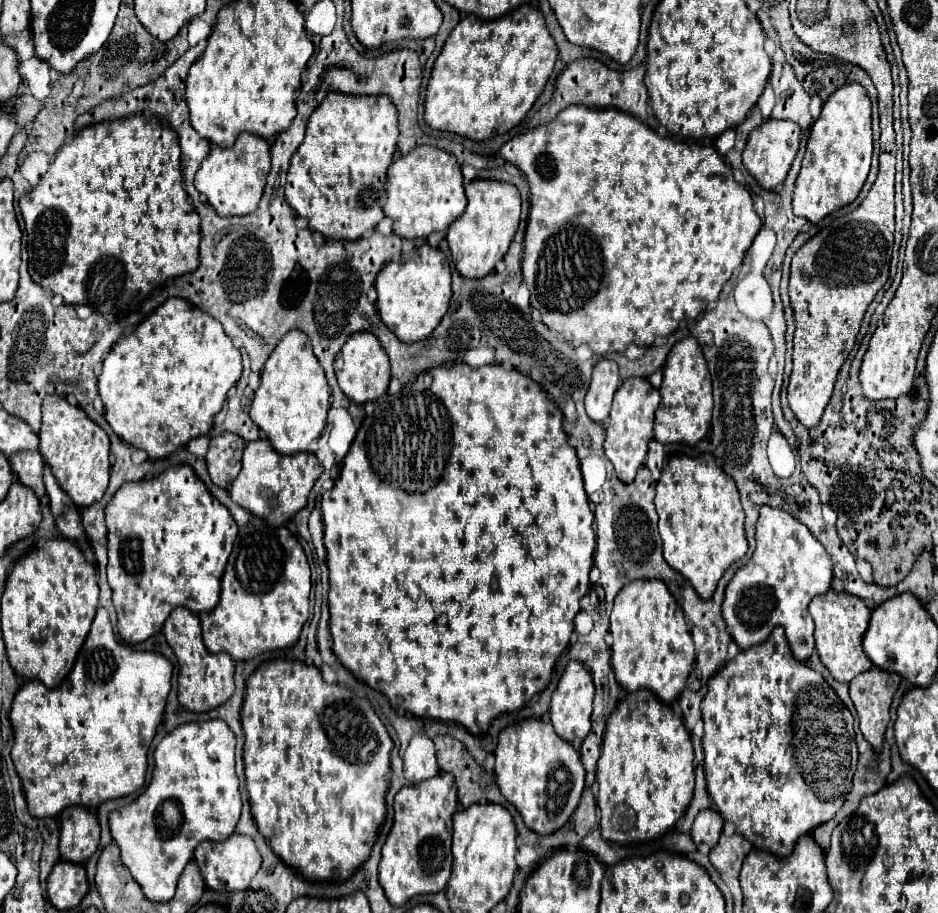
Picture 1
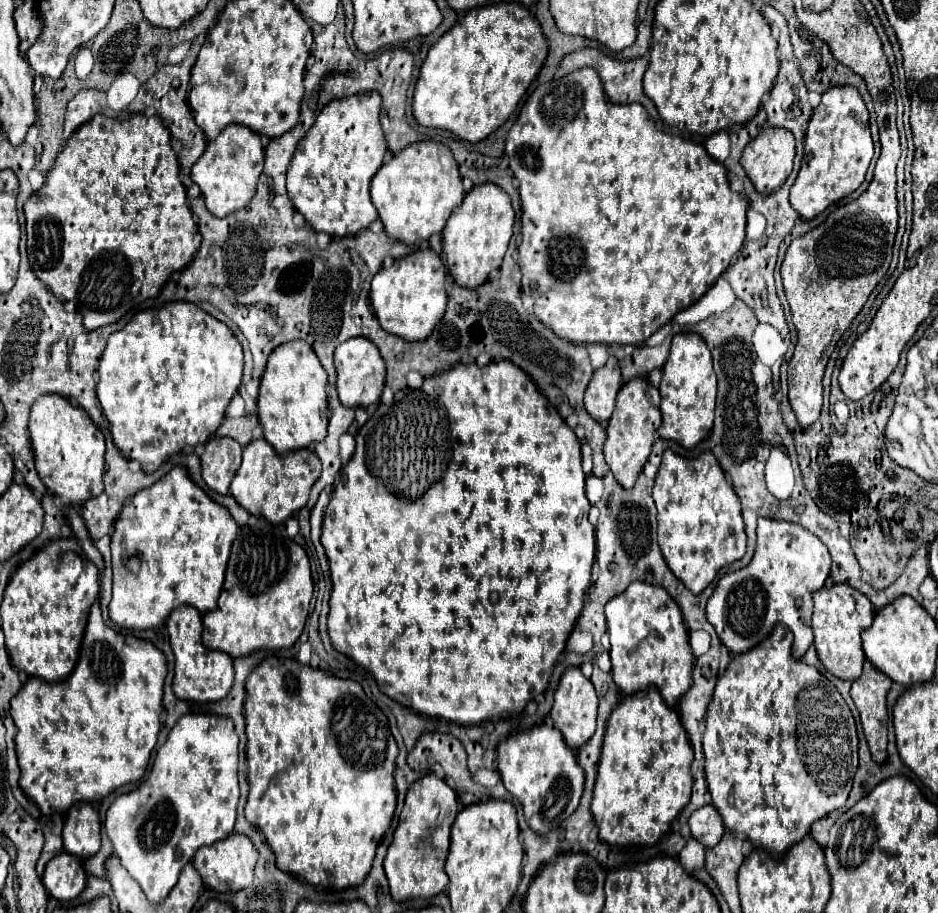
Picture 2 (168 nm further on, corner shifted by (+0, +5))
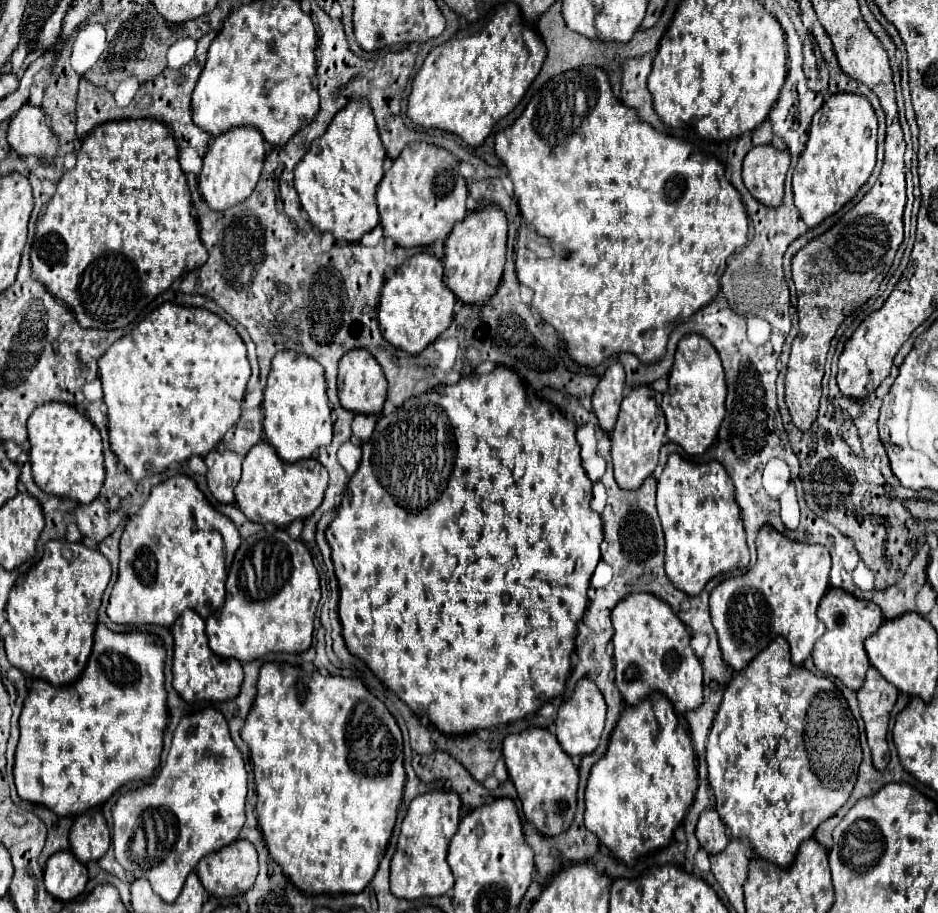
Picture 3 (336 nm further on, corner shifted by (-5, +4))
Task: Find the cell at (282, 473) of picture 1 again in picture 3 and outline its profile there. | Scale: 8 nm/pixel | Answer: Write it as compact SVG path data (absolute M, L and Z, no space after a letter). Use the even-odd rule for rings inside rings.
M260 441L244 457L242 479L236 485L236 505L250 521L274 523L288 527L296 519L306 519L320 507L324 489L328 485L328 471L316 459L302 459L296 463L282 461L270 443Z

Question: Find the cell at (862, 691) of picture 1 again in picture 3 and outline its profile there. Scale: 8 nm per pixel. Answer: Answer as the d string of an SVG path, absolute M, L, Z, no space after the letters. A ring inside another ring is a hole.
M868 669L864 685L858 689L858 703L860 703L860 713L866 725L866 737L868 745L872 749L872 761L878 771L884 771L888 761L890 761L890 751L888 751L888 719L890 711L896 703L898 689L888 683L878 669Z

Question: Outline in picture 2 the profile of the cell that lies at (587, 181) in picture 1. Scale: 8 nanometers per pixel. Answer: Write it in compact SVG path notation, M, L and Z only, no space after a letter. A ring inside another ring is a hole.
M581 68L577 72L561 74L551 82L541 84L523 104L515 124L507 132L505 154L509 168L519 180L521 196L521 244L519 244L519 266L523 272L523 294L533 298L533 314L537 320L547 324L559 338L575 344L643 344L663 324L667 324L677 312L697 302L715 280L727 270L733 254L743 246L745 240L745 212L749 202L729 188L727 170L721 162L711 158L701 144L669 136L659 132L641 104L619 106L607 100L601 78L595 68Z

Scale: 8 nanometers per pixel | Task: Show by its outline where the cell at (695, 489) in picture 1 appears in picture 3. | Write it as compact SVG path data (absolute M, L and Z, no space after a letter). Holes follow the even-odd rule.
M676 453L668 455L668 463L664 465L662 475L658 479L656 507L658 507L658 515L666 535L666 575L676 589L688 595L698 595L712 577L748 565L750 551L744 537L740 509L734 499L734 485L726 469L722 469L718 461L692 465Z

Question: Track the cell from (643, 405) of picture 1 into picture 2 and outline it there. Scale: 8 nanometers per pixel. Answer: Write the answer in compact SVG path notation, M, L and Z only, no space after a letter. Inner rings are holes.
M633 378L631 382L623 384L617 394L615 412L611 416L605 440L605 460L615 476L615 480L623 488L631 488L641 474L651 446L657 438L657 428L661 426L661 412L659 412L659 390L647 378Z

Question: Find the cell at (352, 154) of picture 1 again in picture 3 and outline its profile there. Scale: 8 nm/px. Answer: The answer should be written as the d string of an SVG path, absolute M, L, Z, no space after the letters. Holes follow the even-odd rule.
M352 99L342 111L334 115L326 133L310 145L310 151L296 165L294 185L302 209L308 213L310 223L318 227L322 233L332 233L336 241L348 241L348 243L356 243L364 233L372 231L380 223L380 215L376 207L376 187L384 175L384 161L386 161L386 151L380 141L368 99Z

